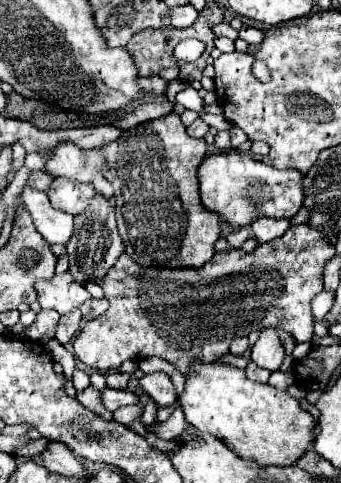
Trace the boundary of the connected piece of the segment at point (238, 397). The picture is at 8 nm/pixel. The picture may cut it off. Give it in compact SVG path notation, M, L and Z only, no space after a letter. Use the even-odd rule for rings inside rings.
M196 363L192 367L186 377L184 393L180 395L180 405L190 425L218 437L242 459L260 465L296 465L296 461L308 451L318 425L316 419L300 409L298 401L286 391L250 381L242 369L220 363Z

